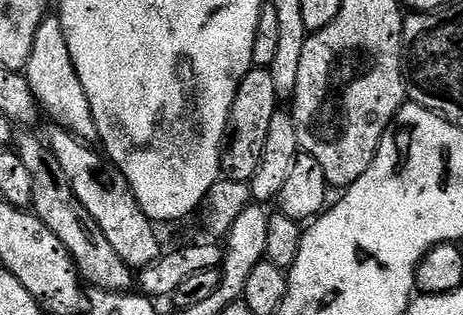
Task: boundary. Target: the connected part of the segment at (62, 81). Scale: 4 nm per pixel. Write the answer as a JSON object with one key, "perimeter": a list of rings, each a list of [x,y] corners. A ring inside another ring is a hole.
{"perimeter":[[[46,16],[39,24],[39,32],[35,32],[35,44],[31,44],[31,56],[23,73],[27,84],[31,84],[31,92],[35,92],[35,100],[46,115],[54,118],[52,121],[56,125],[71,132],[81,142],[100,143],[95,116],[91,112],[87,92],[83,92],[83,80],[79,80],[79,72],[75,72],[60,17]]]}

